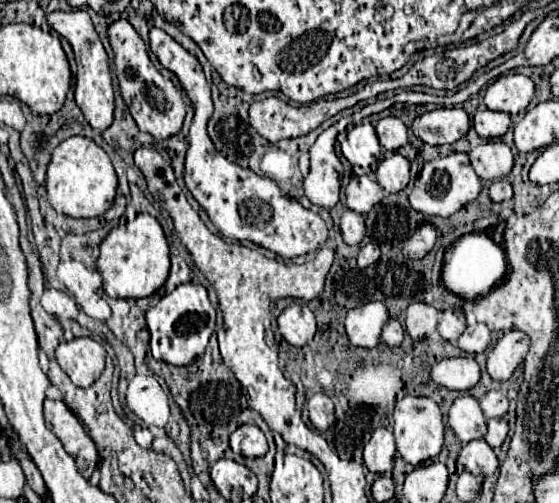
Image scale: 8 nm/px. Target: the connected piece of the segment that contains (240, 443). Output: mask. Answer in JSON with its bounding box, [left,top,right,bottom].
[231,426,267,458]

